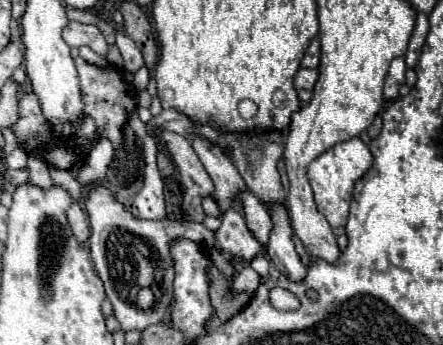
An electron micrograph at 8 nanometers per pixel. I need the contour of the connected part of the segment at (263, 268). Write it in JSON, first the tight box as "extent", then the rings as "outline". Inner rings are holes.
{"extent":[243,256,269,278],"outline":[[[257,256],[257,258],[253,258],[253,260],[243,260],[243,264],[251,266],[253,270],[257,270],[257,274],[259,274],[261,278],[267,278],[267,272],[269,272],[269,260],[267,260],[267,258]]]}

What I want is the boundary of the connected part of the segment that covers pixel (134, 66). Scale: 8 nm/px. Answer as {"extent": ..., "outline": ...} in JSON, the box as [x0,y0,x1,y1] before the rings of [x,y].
{"extent":[115,32,143,72],"outline":[[[117,32],[115,36],[116,45],[121,50],[123,57],[123,66],[137,72],[143,66],[143,54],[141,50],[135,46],[135,42],[131,38],[127,38],[123,32]]]}

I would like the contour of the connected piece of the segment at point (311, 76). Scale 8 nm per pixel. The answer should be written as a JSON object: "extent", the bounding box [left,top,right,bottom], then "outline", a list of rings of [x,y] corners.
{"extent":[295,68,317,102],"outline":[[[299,68],[299,72],[295,74],[295,90],[301,102],[309,102],[309,98],[313,96],[313,86],[317,82],[317,70],[309,70],[309,68]]]}

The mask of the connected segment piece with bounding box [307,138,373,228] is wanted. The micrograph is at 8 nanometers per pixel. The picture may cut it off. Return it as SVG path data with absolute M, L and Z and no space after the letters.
M351 138L347 142L341 142L311 162L311 168L307 170L309 172L307 178L313 186L313 198L315 198L317 210L325 214L327 222L333 228L345 226L349 216L349 204L353 198L353 186L365 174L365 170L369 170L371 164L373 164L373 156L361 138Z

